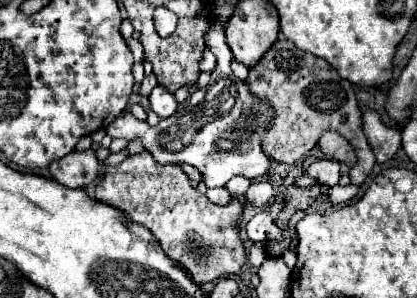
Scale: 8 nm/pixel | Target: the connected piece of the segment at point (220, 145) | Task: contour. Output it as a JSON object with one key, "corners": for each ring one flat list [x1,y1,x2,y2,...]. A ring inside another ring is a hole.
{"corners":[[214,18,214,26,210,26,208,50,216,56,216,70,210,74,210,82,206,88,194,90,178,110,162,120,158,126,148,126,148,122,136,120,130,112,122,112,108,128,106,134,110,138,140,138,144,148,152,152,156,162,174,162,174,164,192,164,200,170,208,188,226,186,232,176,246,176,250,180,264,176,272,170,272,156,262,150,260,138,274,124,274,108,264,98,258,98,250,92,248,84,228,74,228,44,224,36,224,28]]}

